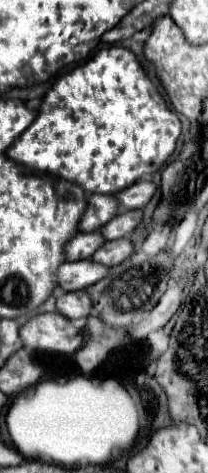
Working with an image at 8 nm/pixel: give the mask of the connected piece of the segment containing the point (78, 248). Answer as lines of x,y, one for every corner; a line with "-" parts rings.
93,231
93,233
79,233
77,237
73,237
73,239
65,245
67,261
89,259
103,243
105,243
105,241
103,241
103,237
99,235
99,231

